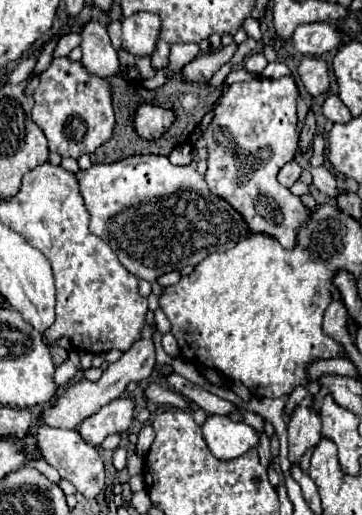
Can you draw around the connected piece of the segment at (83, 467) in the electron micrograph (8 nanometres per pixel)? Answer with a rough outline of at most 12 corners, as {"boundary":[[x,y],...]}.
{"boundary":[[40,426],[38,452],[84,498],[104,462],[76,430]]}

